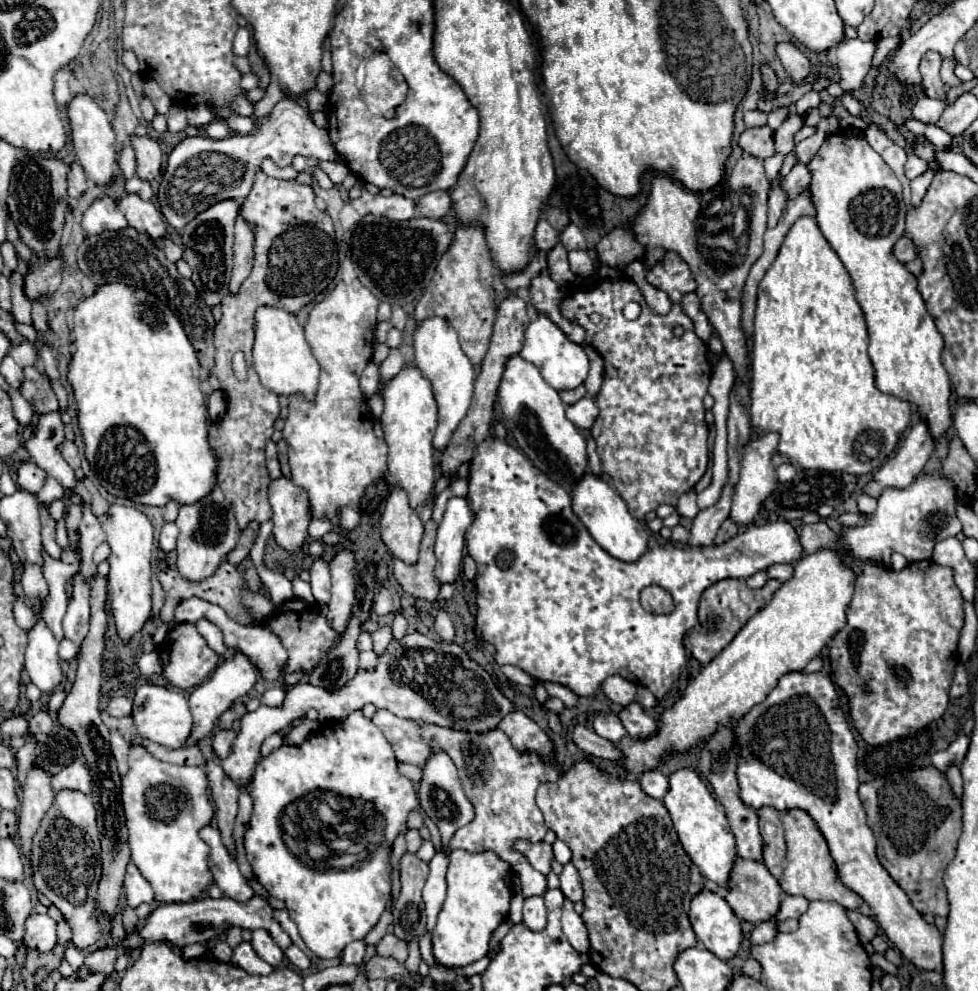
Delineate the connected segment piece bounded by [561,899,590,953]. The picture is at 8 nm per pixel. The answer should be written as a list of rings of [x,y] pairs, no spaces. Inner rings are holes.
[[[564,901],[564,911],[562,911],[561,919],[562,931],[568,937],[570,945],[580,951],[580,953],[588,953],[590,949],[590,941],[588,941],[588,931],[586,925],[582,923],[580,915],[574,913],[572,909],[572,901]]]

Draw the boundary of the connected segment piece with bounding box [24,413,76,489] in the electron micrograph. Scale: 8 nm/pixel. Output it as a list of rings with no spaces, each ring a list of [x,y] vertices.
[[[46,413],[38,419],[36,433],[24,443],[32,461],[44,469],[50,477],[54,477],[60,485],[72,489],[74,487],[74,469],[62,459],[58,451],[58,443],[64,441],[64,423],[58,413]]]

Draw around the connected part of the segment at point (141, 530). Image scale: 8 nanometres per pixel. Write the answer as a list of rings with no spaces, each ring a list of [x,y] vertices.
[[[110,505],[108,513],[100,517],[100,525],[106,533],[106,543],[110,545],[108,555],[108,589],[110,589],[111,610],[116,619],[118,635],[128,641],[136,631],[142,629],[146,619],[152,611],[150,601],[150,559],[152,559],[152,541],[154,541],[154,527],[146,513],[136,507],[124,505]]]

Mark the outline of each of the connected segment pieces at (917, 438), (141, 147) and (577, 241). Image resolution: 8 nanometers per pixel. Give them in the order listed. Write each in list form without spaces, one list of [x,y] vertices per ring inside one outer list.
[[[920,421],[910,429],[904,445],[896,451],[896,455],[874,473],[874,477],[862,487],[862,491],[878,499],[878,495],[882,495],[886,487],[908,487],[918,477],[932,451],[934,441],[928,435],[924,421]]]
[[[132,135],[128,143],[136,151],[136,175],[140,179],[152,181],[162,167],[162,151],[158,143],[150,137],[136,137],[136,135]]]
[[[566,225],[562,231],[560,231],[560,243],[572,251],[572,249],[586,249],[586,239],[584,235],[580,233],[580,229],[576,225]]]

